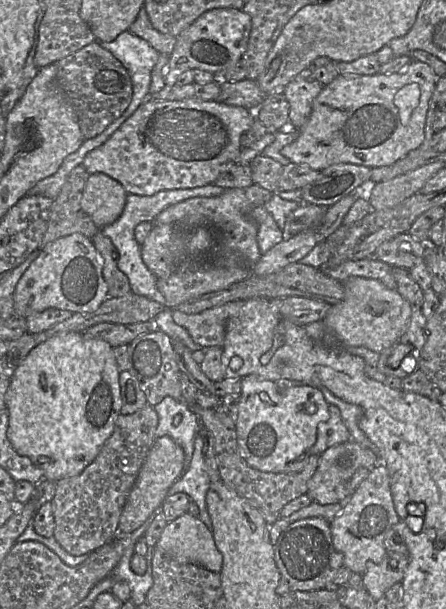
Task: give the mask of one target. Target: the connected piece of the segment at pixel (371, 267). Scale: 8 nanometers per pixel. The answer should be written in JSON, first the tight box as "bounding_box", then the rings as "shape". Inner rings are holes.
{"bounding_box":[326,257,396,289],"shape":[[[369,257],[361,260],[345,261],[327,270],[326,273],[339,282],[345,282],[350,277],[358,276],[379,280],[386,287],[396,289],[392,269],[393,267],[389,264],[375,257]]]}

